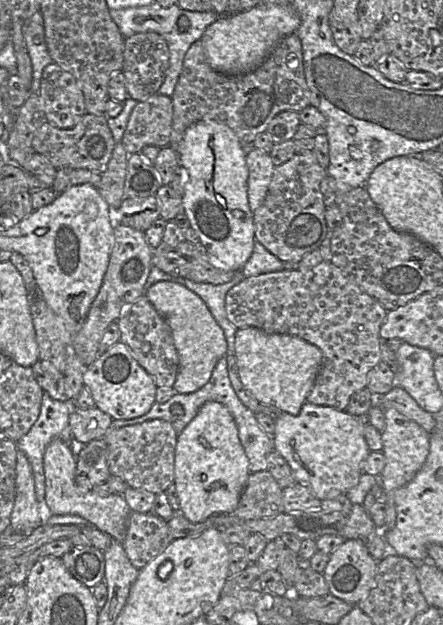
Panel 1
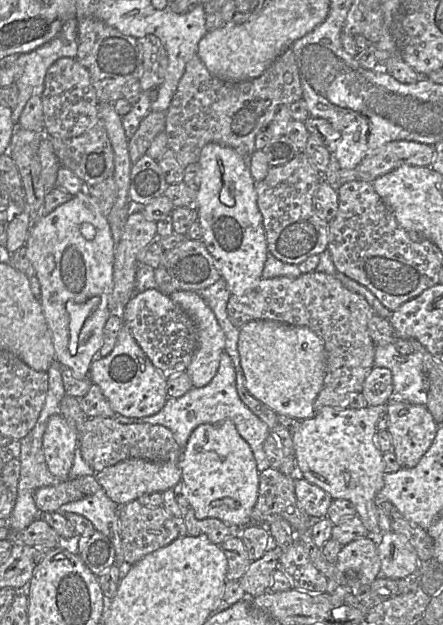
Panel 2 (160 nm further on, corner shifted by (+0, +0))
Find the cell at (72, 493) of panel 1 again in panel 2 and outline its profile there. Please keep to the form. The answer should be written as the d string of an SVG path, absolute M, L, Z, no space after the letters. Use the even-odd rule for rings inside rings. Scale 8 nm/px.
M61 414L49 417L43 435L43 450L49 471L61 481L68 480L79 435Z

